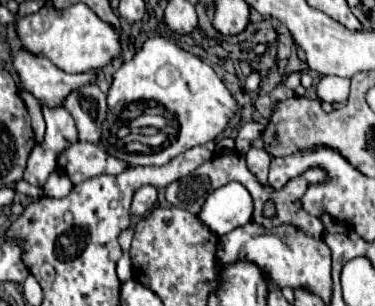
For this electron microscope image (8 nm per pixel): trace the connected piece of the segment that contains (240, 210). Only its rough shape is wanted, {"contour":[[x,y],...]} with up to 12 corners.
{"contour":[[241,183],[215,189],[199,219],[213,235],[251,221],[253,199]]}

